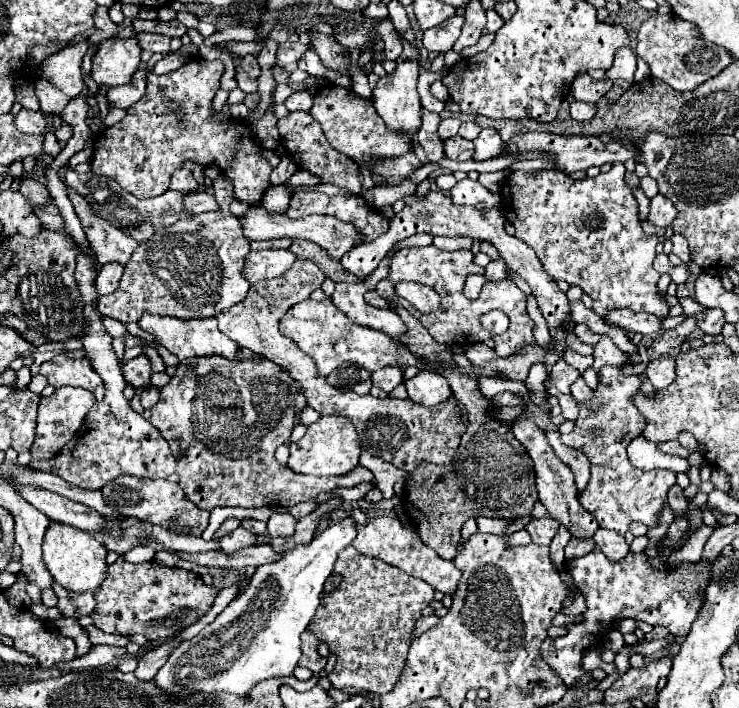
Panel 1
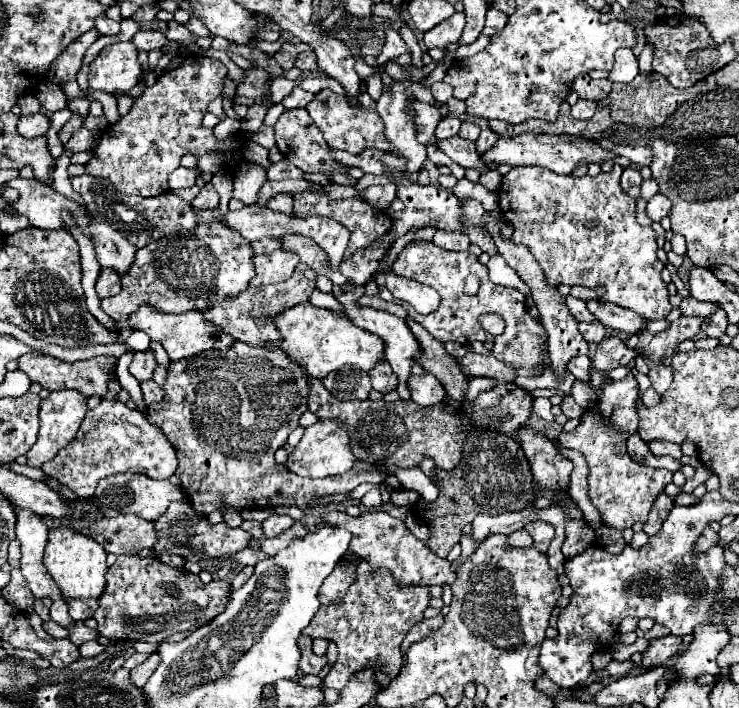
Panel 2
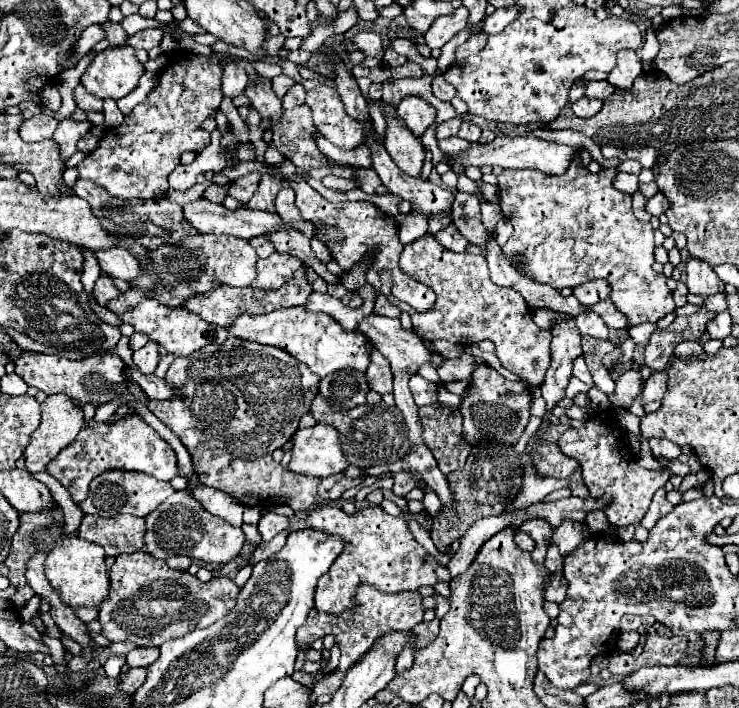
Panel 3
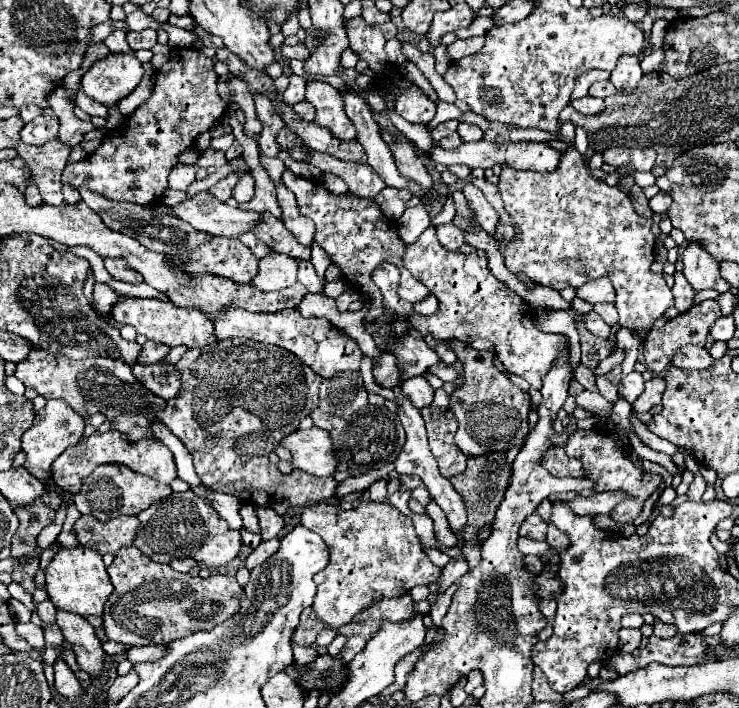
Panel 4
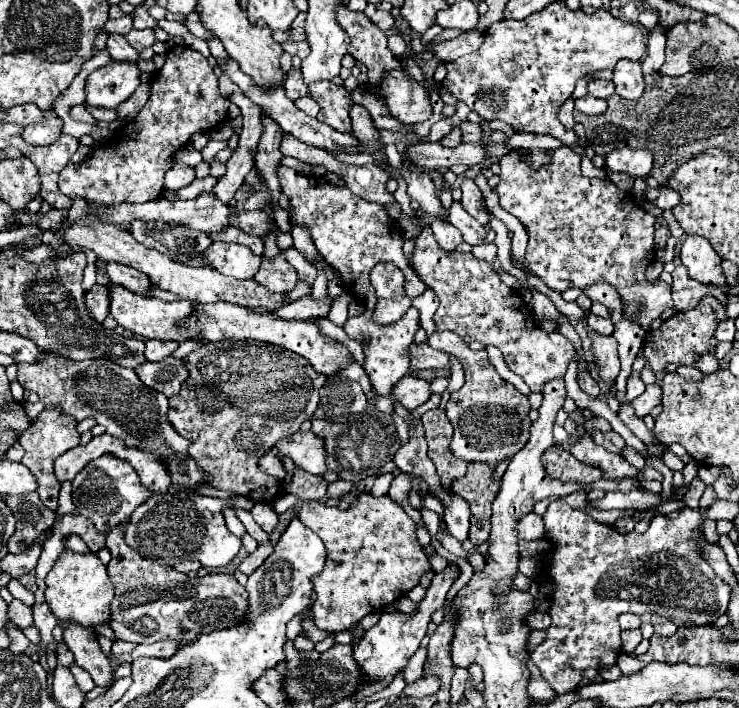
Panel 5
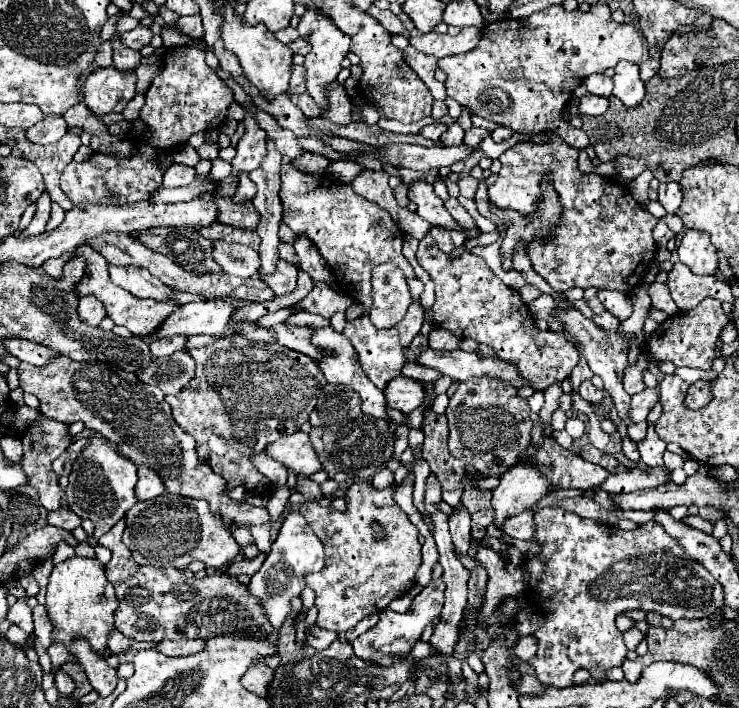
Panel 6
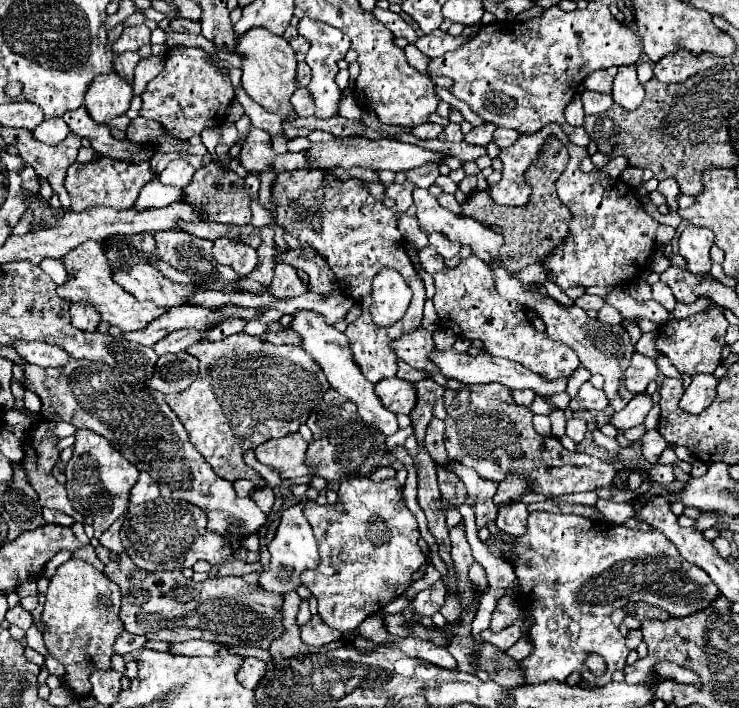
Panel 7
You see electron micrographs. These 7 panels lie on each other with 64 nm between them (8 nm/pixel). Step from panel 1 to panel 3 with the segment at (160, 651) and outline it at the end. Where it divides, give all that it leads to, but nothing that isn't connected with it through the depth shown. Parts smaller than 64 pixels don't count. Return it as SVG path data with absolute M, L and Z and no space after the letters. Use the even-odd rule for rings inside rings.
M132 668L124 674L124 680L120 680L120 690L124 692L136 692L136 688L140 688L146 680L146 668Z

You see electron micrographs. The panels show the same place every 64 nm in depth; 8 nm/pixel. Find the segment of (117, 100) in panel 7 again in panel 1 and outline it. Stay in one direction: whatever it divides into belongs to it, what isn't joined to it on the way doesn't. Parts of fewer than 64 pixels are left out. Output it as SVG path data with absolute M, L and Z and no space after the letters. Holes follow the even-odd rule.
M134 36L126 40L118 38L102 40L92 58L92 76L96 84L108 86L128 84L132 74L138 70L140 52L142 48Z

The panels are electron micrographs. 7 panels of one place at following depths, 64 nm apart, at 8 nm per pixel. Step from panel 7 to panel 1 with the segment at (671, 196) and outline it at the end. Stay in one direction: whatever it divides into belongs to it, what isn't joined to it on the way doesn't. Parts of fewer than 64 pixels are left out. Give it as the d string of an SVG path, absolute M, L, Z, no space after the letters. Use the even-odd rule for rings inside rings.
M660 194L652 198L650 218L648 218L648 220L650 220L654 226L658 226L658 228L670 232L670 230L672 230L672 222L674 222L676 216L678 216L678 212L676 212L674 204L668 202L668 198L662 198Z

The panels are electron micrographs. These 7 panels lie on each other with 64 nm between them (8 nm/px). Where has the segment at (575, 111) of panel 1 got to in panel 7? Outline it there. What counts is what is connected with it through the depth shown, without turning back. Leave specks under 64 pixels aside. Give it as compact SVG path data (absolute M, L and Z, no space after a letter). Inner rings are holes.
M586 90L582 94L582 104L584 104L584 114L600 114L606 112L612 106L612 98L608 94L600 94L600 92L590 92Z

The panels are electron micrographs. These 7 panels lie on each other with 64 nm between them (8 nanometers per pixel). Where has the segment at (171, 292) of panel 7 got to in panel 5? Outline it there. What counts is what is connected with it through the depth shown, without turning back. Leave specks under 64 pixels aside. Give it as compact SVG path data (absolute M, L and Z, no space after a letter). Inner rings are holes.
M108 262L106 272L114 284L124 286L124 288L140 294L140 296L150 296L150 290L154 288L152 284L148 284L148 278L142 272L136 272L134 268L128 268L124 264Z

